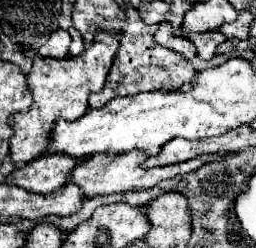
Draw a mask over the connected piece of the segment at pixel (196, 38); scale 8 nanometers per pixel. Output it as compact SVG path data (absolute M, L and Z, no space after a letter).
M214 30L214 32L204 32L204 34L186 32L184 36L196 44L196 54L198 54L202 60L210 60L210 58L216 54L218 44L222 44L222 42L226 40L218 30Z

